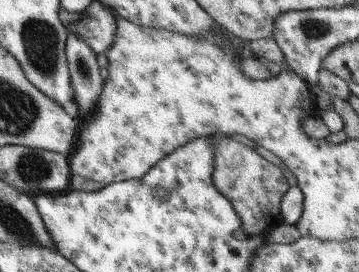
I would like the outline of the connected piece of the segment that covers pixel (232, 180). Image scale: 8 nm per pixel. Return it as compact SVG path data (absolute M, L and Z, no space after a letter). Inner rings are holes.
M213 134L210 137L216 142L213 156L213 184L232 201L244 224L245 232L253 235L267 235L278 224L283 224L280 204L283 202L283 194L287 194L289 190L289 184L281 172L281 167L273 166L263 156L259 156L257 150L229 136Z

